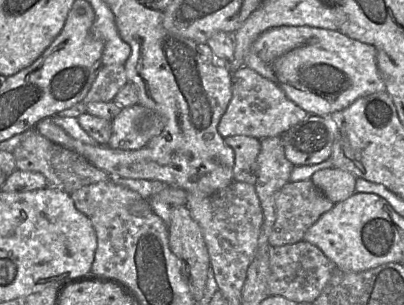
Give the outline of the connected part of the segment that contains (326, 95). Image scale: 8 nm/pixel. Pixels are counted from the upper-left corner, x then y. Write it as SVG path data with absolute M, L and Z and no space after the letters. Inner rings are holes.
M292 25L271 28L252 43L245 58L245 65L274 82L291 101L308 114L330 115L345 109L362 96L386 91L377 66L376 48L353 39L339 30Z

